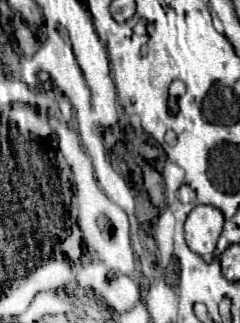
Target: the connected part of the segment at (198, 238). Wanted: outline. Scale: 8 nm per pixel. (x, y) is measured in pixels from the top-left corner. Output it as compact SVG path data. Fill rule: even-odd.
M195 206L185 220L187 246L205 262L215 260L215 246L223 230L223 214L211 206Z

